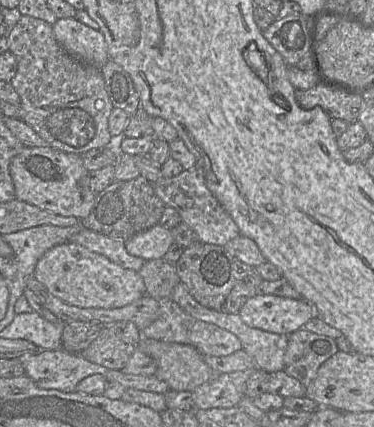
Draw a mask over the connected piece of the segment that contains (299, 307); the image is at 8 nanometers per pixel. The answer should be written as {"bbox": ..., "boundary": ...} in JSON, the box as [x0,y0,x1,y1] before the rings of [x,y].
{"bbox":[238,293,317,335],"boundary":[[[258,293],[246,301],[238,314],[249,327],[276,334],[289,335],[302,328],[311,318],[317,317],[317,310],[314,304],[310,304],[302,298],[293,299]]]}

